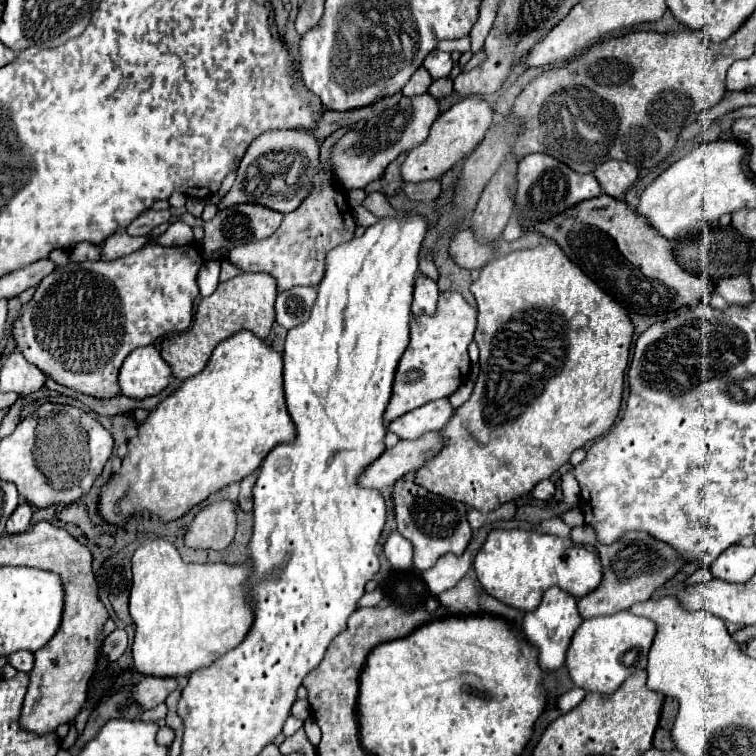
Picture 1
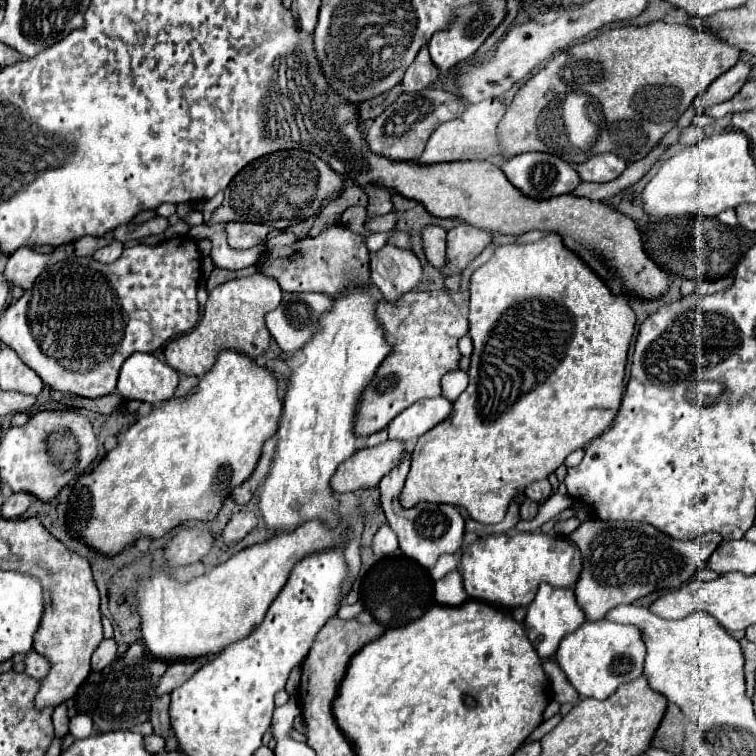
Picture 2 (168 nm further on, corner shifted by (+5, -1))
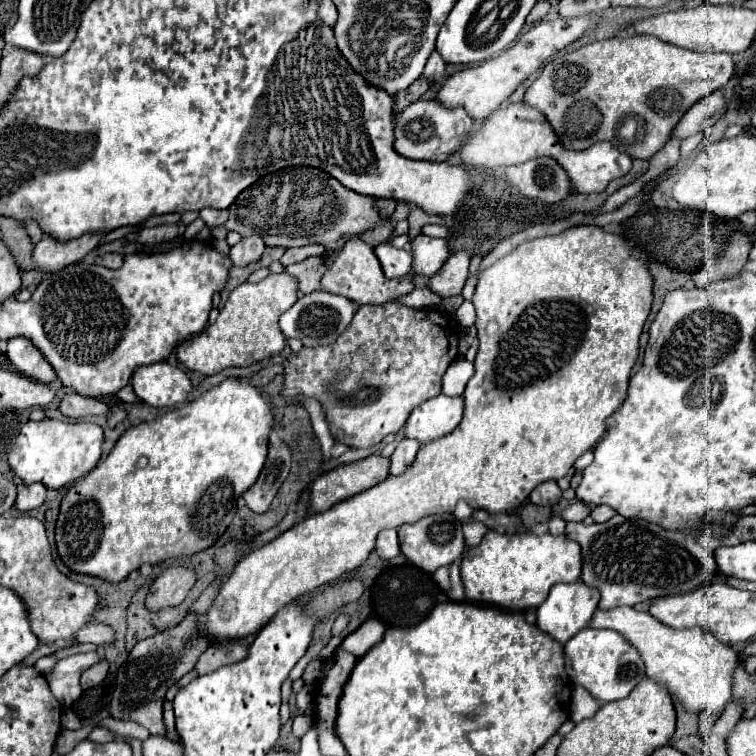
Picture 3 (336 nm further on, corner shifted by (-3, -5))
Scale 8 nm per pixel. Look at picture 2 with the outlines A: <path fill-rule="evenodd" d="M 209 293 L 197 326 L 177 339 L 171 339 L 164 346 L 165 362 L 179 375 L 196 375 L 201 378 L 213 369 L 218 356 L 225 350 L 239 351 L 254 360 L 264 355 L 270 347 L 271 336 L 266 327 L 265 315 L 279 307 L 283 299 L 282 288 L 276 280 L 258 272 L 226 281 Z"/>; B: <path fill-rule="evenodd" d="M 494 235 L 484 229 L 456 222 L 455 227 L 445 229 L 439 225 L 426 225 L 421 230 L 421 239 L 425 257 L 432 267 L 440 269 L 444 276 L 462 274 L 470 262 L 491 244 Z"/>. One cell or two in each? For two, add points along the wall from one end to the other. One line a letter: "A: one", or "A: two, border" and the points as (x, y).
A: one
B: two, border (447, 229), (445, 236), (446, 259), (441, 269)

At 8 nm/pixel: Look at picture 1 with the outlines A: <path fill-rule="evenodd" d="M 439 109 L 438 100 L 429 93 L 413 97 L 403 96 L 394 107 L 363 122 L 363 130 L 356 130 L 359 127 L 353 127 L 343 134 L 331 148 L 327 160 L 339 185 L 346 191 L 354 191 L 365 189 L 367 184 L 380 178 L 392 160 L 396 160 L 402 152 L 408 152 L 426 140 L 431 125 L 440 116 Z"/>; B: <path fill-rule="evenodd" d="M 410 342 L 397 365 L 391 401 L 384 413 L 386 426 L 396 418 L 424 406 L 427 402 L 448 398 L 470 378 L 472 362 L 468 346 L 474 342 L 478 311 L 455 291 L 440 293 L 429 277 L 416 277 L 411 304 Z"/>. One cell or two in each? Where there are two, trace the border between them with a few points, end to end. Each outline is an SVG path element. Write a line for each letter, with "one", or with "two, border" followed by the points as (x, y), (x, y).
A: one
B: two, border (440, 293), (436, 302), (436, 311), (432, 315), (423, 314), (412, 317)

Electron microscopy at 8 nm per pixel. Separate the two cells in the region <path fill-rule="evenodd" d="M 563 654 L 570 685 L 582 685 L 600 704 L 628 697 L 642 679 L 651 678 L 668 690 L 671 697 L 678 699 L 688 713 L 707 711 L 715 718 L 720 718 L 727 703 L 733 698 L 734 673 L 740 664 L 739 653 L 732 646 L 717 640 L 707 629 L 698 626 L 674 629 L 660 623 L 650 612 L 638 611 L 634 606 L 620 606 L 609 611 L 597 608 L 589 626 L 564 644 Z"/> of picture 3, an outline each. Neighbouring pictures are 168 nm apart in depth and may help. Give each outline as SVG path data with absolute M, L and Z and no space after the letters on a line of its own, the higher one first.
M620 606L609 611L597 608L589 627L622 633L640 652L647 678L654 679L668 690L668 694L678 699L688 713L707 711L720 718L727 703L732 700L734 673L740 664L739 653L732 646L717 640L707 629L698 626L674 629L660 623L650 612L638 611L634 606Z
M587 627L572 636L563 646L564 668L570 685L582 685L600 704L619 701L647 678L646 666L635 645L616 630Z

